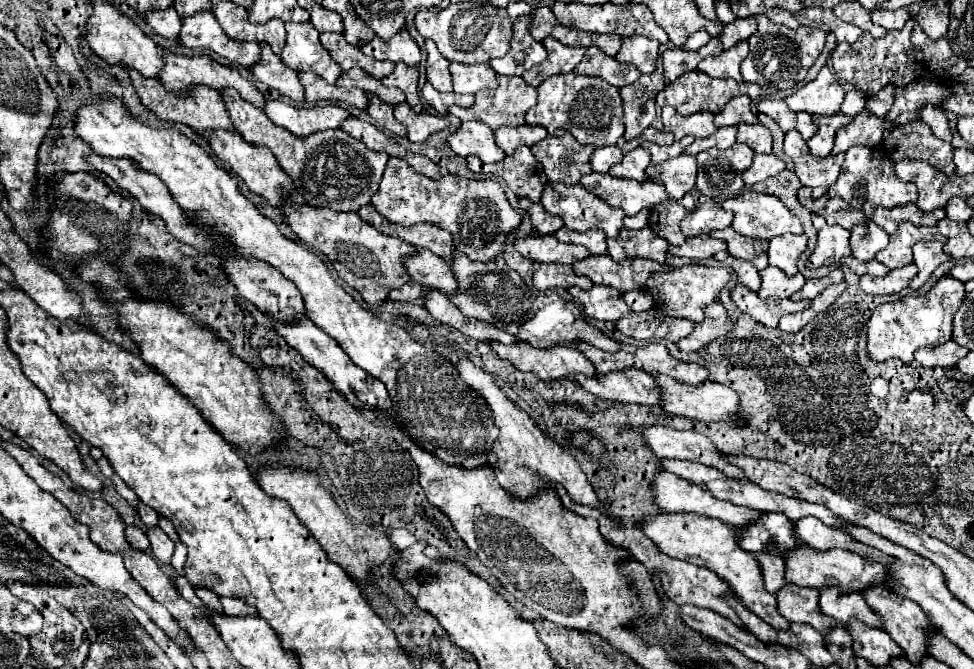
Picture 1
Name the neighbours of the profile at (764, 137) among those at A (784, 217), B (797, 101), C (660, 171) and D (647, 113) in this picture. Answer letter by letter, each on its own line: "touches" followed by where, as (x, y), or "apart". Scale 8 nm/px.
A: apart
B: apart
C: apart
D: apart

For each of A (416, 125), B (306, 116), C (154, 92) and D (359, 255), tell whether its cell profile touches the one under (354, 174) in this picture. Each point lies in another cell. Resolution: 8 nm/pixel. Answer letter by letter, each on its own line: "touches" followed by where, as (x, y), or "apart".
A: apart
B: touches (291, 132)
C: touches (226, 109)
D: touches (331, 208)

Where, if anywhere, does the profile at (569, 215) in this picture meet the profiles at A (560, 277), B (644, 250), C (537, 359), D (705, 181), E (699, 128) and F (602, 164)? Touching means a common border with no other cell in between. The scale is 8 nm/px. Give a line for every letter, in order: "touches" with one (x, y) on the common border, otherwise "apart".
A: apart
B: touches (617, 233)
C: apart
D: apart
E: apart
F: apart

